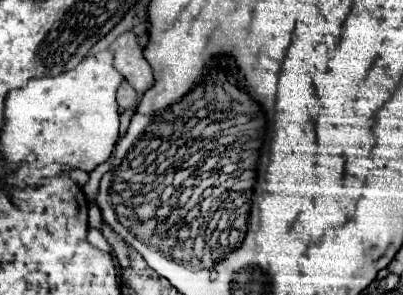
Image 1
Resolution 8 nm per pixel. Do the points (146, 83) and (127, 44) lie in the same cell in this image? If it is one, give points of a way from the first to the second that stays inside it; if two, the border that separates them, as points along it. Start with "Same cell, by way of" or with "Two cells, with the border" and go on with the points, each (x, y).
Same cell, by way of (136, 66)

